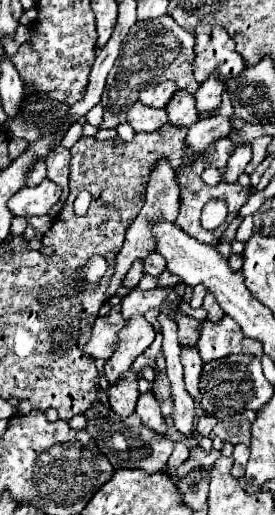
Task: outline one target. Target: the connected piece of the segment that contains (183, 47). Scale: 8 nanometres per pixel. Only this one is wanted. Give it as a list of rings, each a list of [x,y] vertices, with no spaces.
[[[161,16],[149,22],[137,22],[129,32],[127,40],[123,42],[121,54],[107,76],[107,84],[101,96],[105,116],[99,128],[117,128],[127,120],[127,110],[137,102],[137,94],[147,88],[155,86],[163,80],[173,80],[179,90],[195,94],[199,82],[193,76],[193,60],[195,60],[195,38],[187,30],[183,30],[171,16]]]

